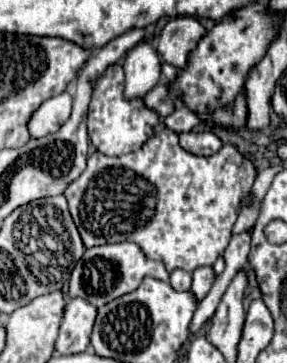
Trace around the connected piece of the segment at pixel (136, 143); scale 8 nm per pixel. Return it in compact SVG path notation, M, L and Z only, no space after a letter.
M120 63L106 67L106 71L96 79L88 109L88 139L90 143L104 155L124 155L130 151L138 151L150 137L158 135L166 129L162 117L146 107L144 99L126 99L124 97L124 69Z

